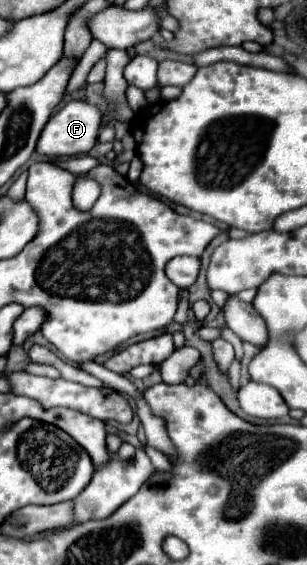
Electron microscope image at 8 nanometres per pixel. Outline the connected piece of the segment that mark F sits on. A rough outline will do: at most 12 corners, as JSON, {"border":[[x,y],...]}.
{"border":[[72,100],[44,126],[36,152],[78,156],[98,142],[102,112]]}

